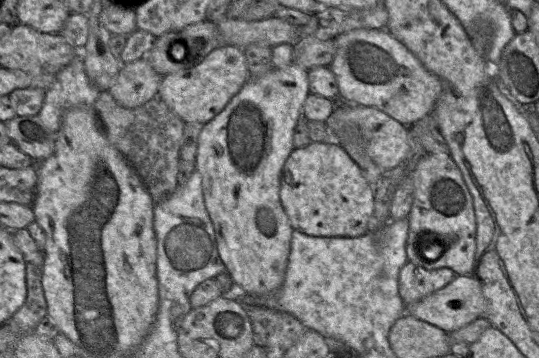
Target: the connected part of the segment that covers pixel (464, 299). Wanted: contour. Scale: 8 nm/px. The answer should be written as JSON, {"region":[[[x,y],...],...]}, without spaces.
{"region":[[[456,275],[455,278],[442,289],[414,304],[406,306],[407,313],[442,329],[448,334],[484,316],[486,310],[485,298],[480,283],[473,275]]]}

